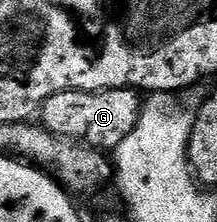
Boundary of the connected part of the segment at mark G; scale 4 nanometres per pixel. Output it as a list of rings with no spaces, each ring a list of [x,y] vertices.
[[[107,88],[101,92],[83,92],[82,90],[66,90],[46,98],[46,102],[38,109],[38,120],[44,129],[61,137],[81,141],[97,150],[114,150],[138,126],[142,111],[141,93],[135,88]]]

